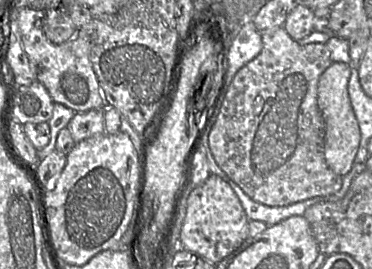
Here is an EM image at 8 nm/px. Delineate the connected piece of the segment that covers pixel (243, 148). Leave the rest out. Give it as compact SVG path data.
M283 26L260 33L261 52L234 75L209 132L211 153L218 166L258 203L278 207L330 196L341 188L342 176L336 174L325 160L325 123L317 102L319 78L332 63L330 51L326 43L298 43Z

